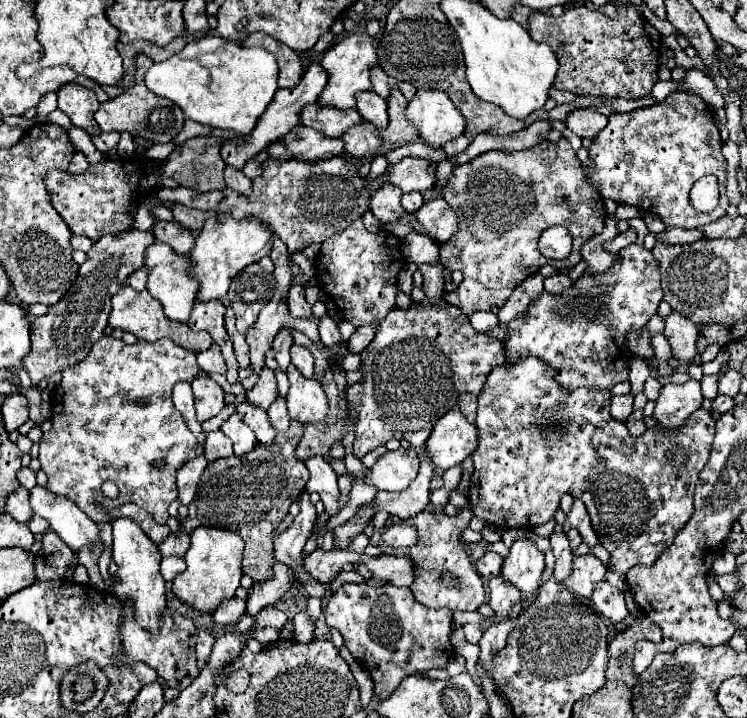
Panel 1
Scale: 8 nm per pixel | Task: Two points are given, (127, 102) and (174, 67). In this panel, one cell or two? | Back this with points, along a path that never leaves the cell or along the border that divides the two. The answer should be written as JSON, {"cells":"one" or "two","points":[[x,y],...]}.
{"cells":"two","points":[[154,63],[144,77],[146,87],[154,95],[169,99],[172,103],[175,103],[182,109],[185,117]]}

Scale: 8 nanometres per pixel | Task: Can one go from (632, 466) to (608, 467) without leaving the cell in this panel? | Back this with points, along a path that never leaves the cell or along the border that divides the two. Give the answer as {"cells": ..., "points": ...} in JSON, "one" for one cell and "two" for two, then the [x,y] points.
{"cells":"one","points":[[620,467]]}

